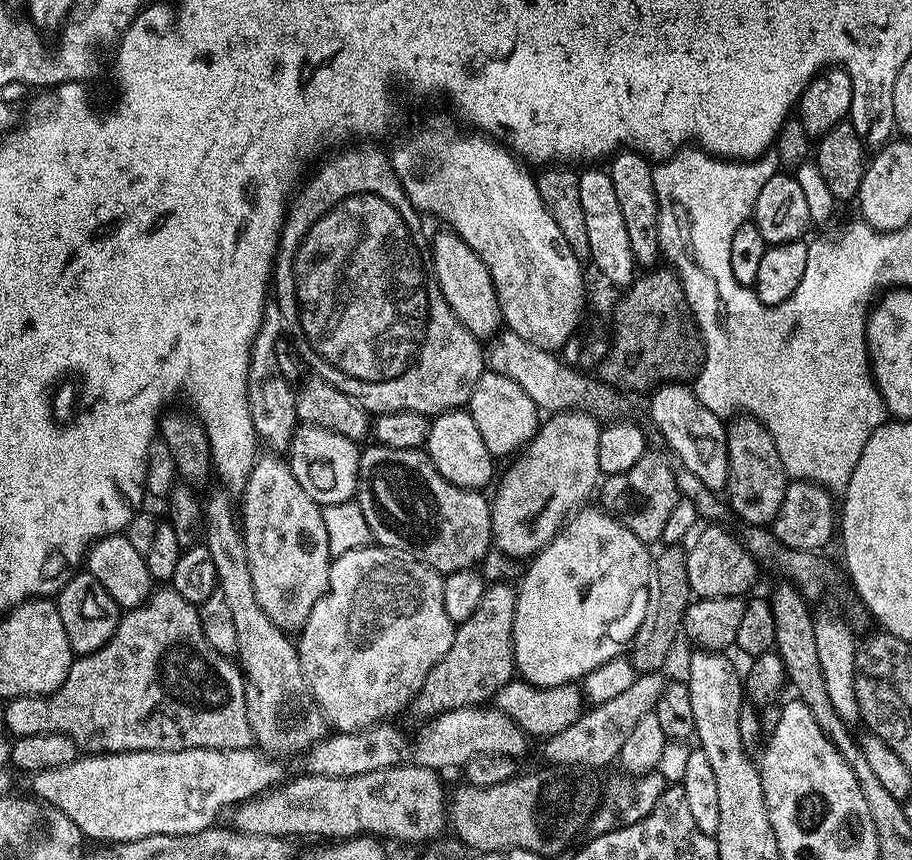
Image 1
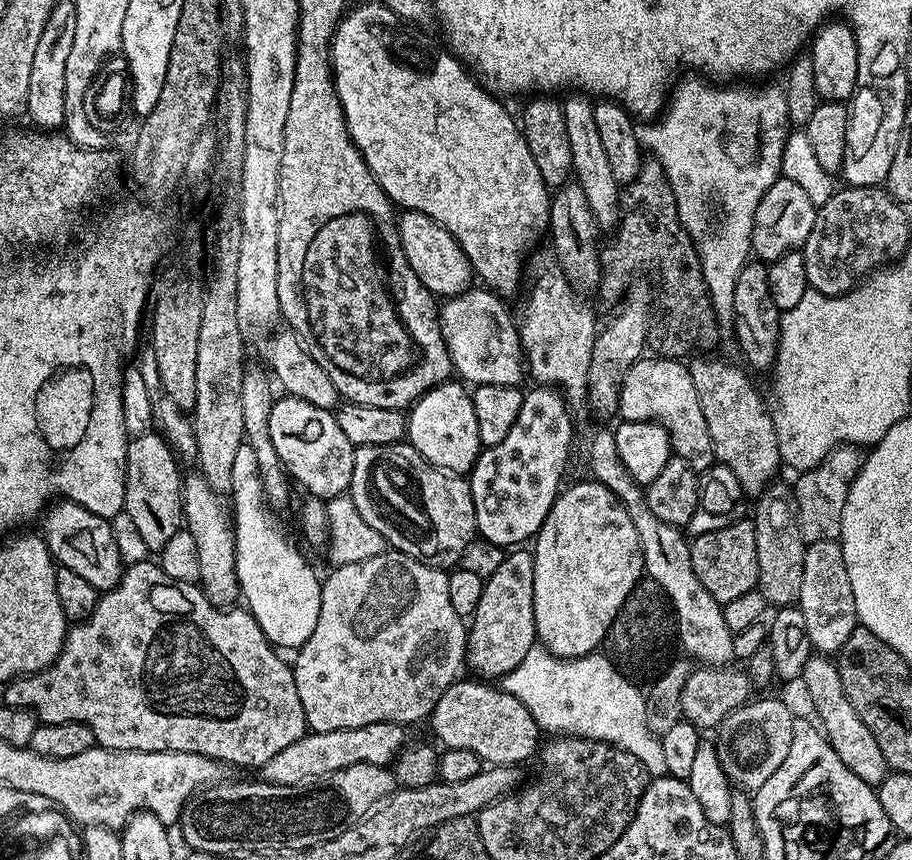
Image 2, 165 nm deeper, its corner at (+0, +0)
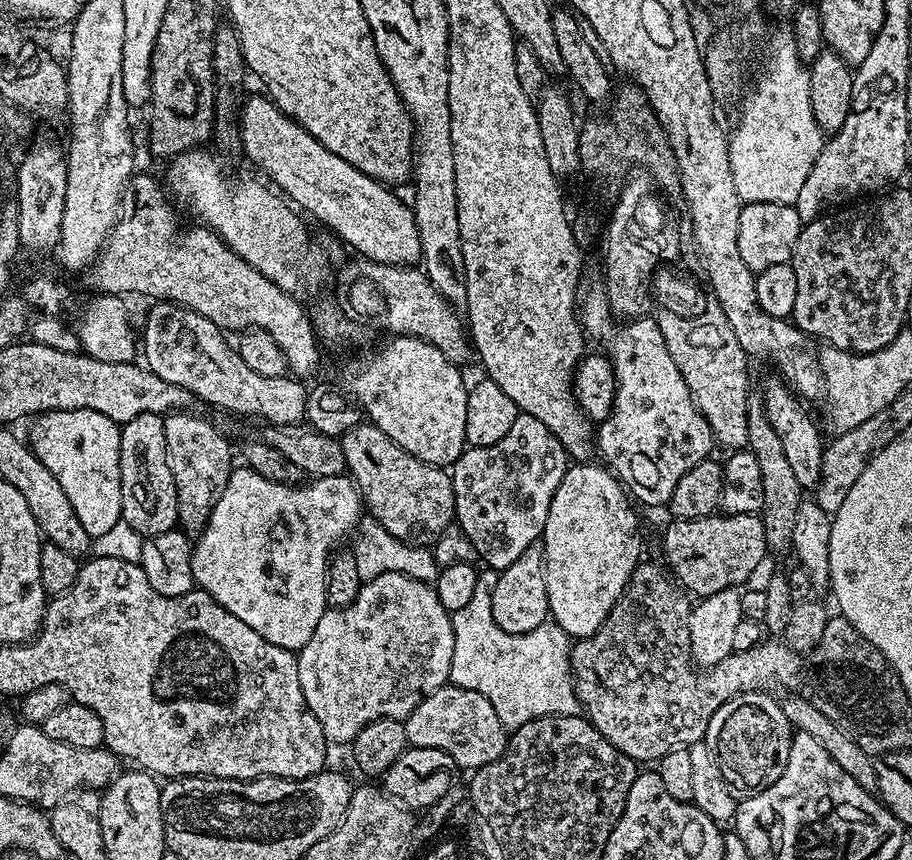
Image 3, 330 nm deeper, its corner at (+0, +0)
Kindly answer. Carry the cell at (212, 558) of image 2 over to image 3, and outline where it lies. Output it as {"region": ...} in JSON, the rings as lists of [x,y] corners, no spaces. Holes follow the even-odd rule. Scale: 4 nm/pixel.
{"region":[[[181,410],[165,415],[164,429],[166,430],[166,462],[170,462],[170,474],[174,474],[174,490],[178,494],[179,527],[189,534],[200,534],[207,528],[210,514],[214,506],[218,506],[218,498],[222,498],[222,490],[226,490],[226,482],[230,482],[234,461],[227,438],[210,421],[203,420],[194,413],[195,411],[192,410]]]}

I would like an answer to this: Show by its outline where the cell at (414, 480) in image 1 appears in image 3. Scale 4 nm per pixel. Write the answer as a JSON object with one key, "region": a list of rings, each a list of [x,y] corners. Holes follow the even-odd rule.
{"region":[[[370,422],[355,424],[349,432],[339,437],[339,442],[345,455],[347,475],[360,492],[360,499],[367,515],[377,520],[390,534],[394,534],[394,538],[407,544],[432,546],[443,531],[454,524],[456,519],[454,486],[451,475],[443,467],[422,462],[414,454],[402,450],[402,446],[398,446],[386,434],[382,434],[378,426]]]}

